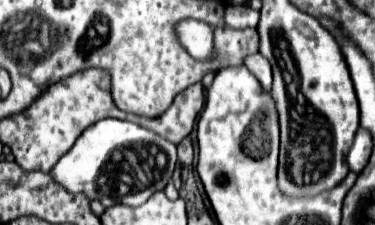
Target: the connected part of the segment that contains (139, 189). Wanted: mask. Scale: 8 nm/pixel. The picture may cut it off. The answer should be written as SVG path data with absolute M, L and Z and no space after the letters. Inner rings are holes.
M104 118L86 128L74 146L54 164L50 176L72 194L100 200L104 206L140 206L154 192L164 190L176 166L176 146L158 134L116 118Z

